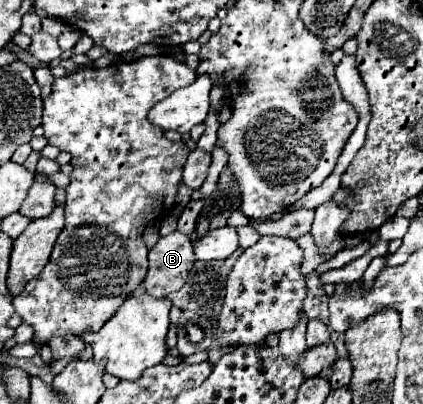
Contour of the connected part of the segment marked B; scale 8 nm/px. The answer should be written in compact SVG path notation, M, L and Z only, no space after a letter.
M175 231L175 233L161 237L157 241L157 245L153 249L149 249L149 273L145 277L145 291L153 297L167 297L167 295L179 291L185 285L189 273L193 271L193 265L195 265L193 243L187 235Z

